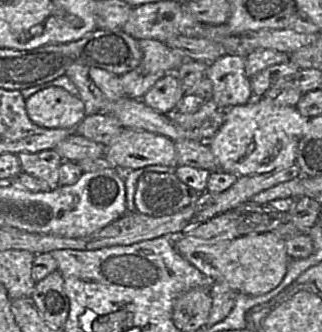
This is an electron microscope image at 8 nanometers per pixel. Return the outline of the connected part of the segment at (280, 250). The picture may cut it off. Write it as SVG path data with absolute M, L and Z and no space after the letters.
M267 232L209 244L189 234L181 234L176 237L174 247L183 258L212 281L225 282L239 294L260 296L276 289L287 273L291 259L286 251L286 240Z

